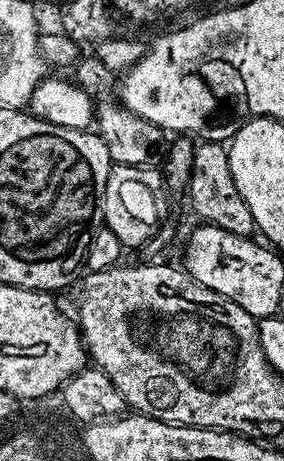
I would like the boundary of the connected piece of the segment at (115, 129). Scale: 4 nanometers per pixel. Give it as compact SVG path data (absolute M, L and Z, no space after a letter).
M95 54L84 55L78 59L73 68L74 81L96 100L95 126L99 135L107 144L109 159L114 165L140 166L142 168L155 168L162 163L163 152L161 144L167 138L166 131L142 117L135 116L117 99L117 74Z

